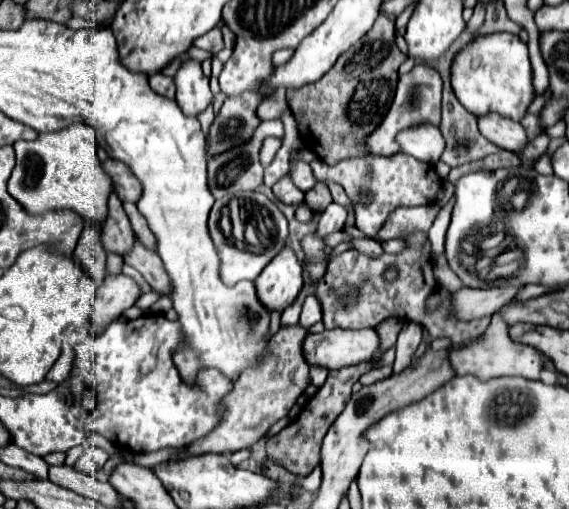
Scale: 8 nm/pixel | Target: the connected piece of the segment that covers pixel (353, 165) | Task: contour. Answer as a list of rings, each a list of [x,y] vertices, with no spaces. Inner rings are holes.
[[[399,153],[393,159],[383,159],[383,157],[353,157],[337,163],[335,167],[329,167],[327,163],[311,163],[313,175],[317,181],[335,181],[343,185],[343,189],[353,207],[355,207],[355,219],[357,219],[357,229],[363,235],[375,237],[379,229],[385,225],[387,217],[397,209],[397,207],[419,207],[419,205],[431,205],[441,189],[441,177],[435,171],[431,171],[429,163],[423,163],[419,159],[413,159],[411,155]],[[435,185],[435,193],[431,193]],[[369,196],[370,203],[362,203],[362,197]]]

